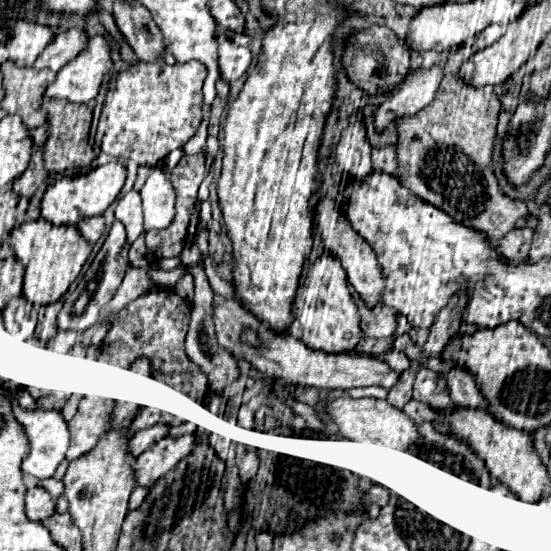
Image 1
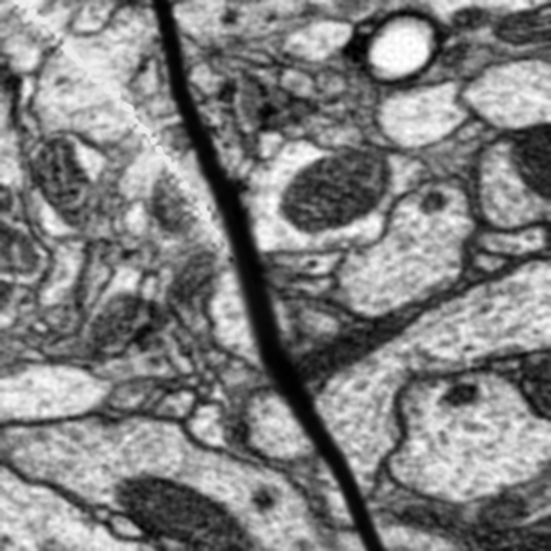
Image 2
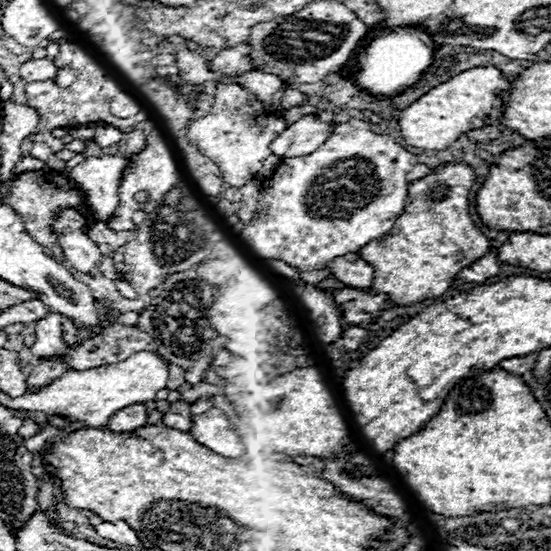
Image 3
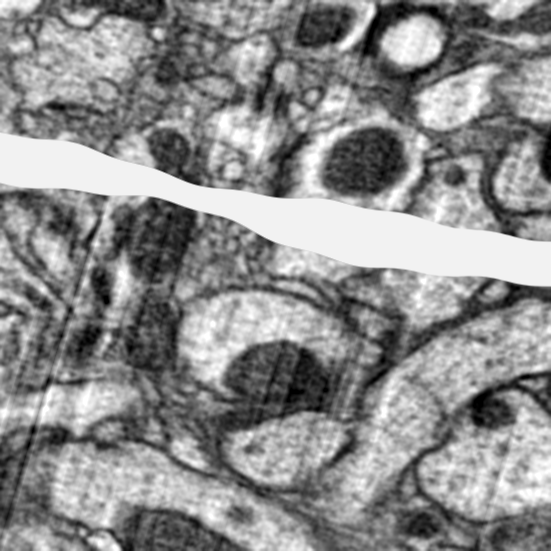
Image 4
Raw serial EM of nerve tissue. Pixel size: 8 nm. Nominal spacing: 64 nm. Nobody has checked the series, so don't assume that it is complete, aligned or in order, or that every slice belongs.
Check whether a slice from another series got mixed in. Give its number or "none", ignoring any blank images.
1

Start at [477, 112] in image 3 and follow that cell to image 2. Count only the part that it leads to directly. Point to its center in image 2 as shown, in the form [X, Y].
[415, 117]

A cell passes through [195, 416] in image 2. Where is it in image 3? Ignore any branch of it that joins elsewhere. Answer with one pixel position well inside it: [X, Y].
[211, 429]

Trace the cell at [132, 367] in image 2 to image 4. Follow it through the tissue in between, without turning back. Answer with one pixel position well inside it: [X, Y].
[110, 367]

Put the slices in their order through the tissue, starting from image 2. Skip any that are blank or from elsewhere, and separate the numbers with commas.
2, 4, 3

